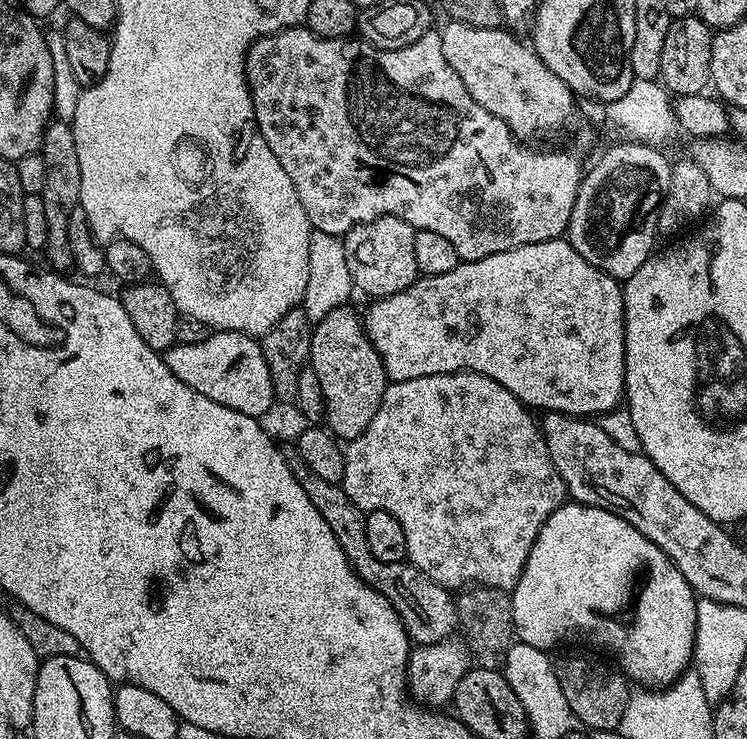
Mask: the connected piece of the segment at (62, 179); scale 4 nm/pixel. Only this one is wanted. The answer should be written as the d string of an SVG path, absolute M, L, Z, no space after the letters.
M53 119L44 132L39 154L46 162L46 182L39 195L46 210L46 255L53 269L68 270L64 268L73 267L68 216L79 208L82 194L82 170L78 166L78 149L74 143L72 125Z

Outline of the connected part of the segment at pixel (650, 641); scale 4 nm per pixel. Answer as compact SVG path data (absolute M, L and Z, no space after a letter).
M566 502L558 510L554 510L554 514L550 514L550 518L546 518L546 522L530 550L530 558L522 570L520 581L516 583L515 588L511 589L510 595L514 610L515 635L518 637L519 643L552 650L559 640L564 640L567 636L585 636L586 639L593 640L598 647L605 648L617 660L615 663L620 672L629 681L637 680L640 683L637 685L640 686L662 686L672 683L689 671L690 665L693 663L696 646L696 601L698 599L696 593L688 585L686 578L682 578L678 566L674 566L674 562L670 562L670 558L662 550L658 550L658 546L654 546L654 542L650 542L650 538L646 538L641 532L634 530L634 526L630 526L630 522L626 522L610 508L595 508L589 504Z

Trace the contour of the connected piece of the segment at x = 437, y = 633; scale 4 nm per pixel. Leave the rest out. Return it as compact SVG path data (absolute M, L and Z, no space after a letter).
M292 450L286 456L294 478L298 478L302 490L306 491L307 498L317 507L326 524L334 532L338 544L342 546L347 560L352 568L364 582L372 589L378 590L390 602L392 608L400 615L409 639L416 644L433 644L436 641L449 639L459 627L455 597L449 589L436 584L428 575L424 575L408 561L402 563L386 564L378 562L370 551L366 539L366 514L360 507L350 501L340 484L323 481L302 462L299 452Z

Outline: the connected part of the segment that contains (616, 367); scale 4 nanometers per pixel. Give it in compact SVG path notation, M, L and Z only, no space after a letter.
M567 239L547 240L537 244L518 246L514 250L502 250L502 254L490 254L486 258L466 260L454 270L446 270L446 274L420 276L406 290L393 296L382 296L371 301L368 313L363 313L364 328L368 331L374 350L384 363L389 381L422 378L447 372L477 372L486 378L494 378L510 394L517 396L529 409L544 412L565 412L567 416L577 418L598 418L613 408L621 407L625 399L624 375L626 374L626 334L624 333L624 289L621 281L610 274L590 266L578 250L574 250Z

